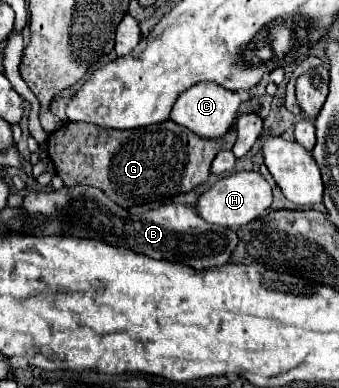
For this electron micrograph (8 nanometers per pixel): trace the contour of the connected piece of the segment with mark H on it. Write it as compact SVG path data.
M240 171L222 177L210 191L206 191L198 203L196 211L198 215L208 223L218 223L230 229L238 229L240 225L246 225L260 217L266 209L272 205L272 187L258 171Z

